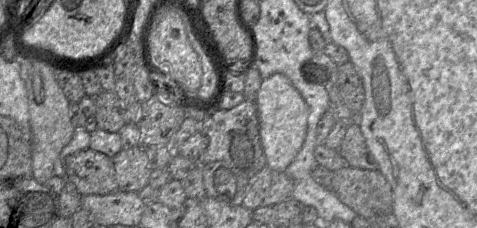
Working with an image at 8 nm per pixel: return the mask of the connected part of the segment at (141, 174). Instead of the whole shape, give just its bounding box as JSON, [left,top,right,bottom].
[112,146,152,192]

